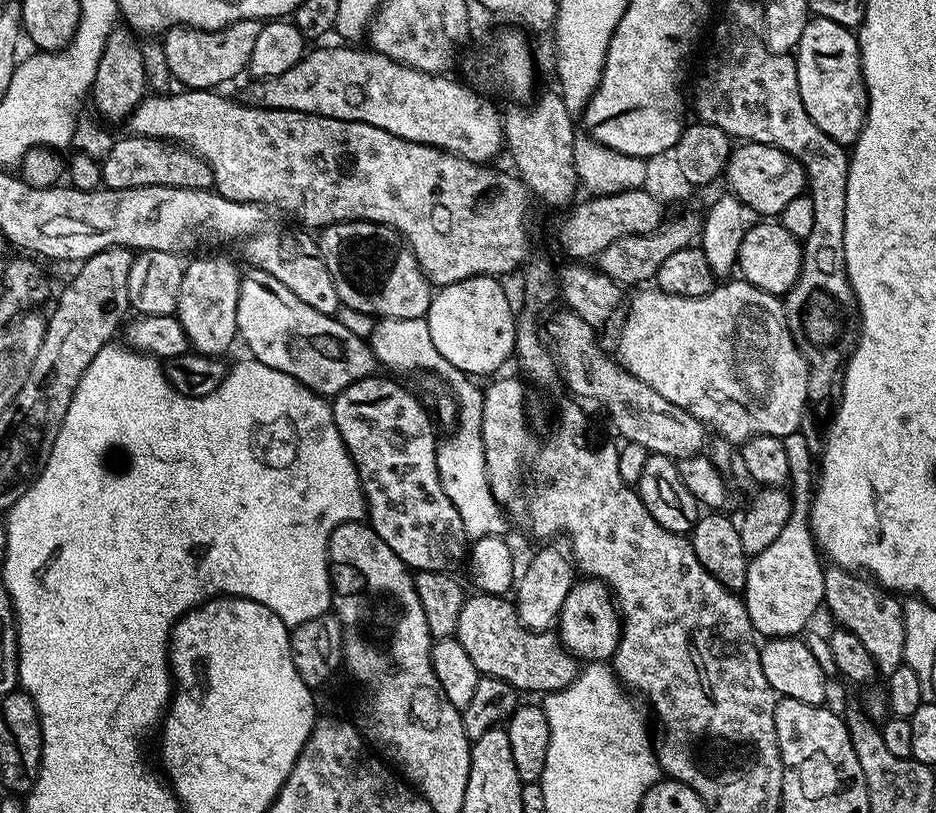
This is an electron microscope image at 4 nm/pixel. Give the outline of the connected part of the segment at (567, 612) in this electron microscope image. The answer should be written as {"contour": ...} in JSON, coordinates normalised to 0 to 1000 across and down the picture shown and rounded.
{"contour":[[[620,711],[612,717],[596,759],[596,781],[605,801],[620,814],[645,814],[657,802],[662,788],[663,761],[652,737],[652,724],[640,711]]]}

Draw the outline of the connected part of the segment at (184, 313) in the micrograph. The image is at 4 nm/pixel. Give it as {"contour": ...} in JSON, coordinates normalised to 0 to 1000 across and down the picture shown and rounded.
{"contour":[[[222,317],[200,321],[186,387],[192,392],[194,406],[199,406],[204,432],[214,433],[218,438],[238,439],[239,432],[248,422],[253,422],[252,397],[257,348],[257,331],[252,331],[248,320]]]}

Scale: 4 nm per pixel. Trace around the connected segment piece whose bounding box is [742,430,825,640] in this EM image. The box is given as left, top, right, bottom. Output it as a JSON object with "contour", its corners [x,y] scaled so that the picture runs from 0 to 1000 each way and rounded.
{"contour":[[[851,529],[838,536],[837,547],[843,566],[842,606],[845,613],[844,638],[825,670],[800,688],[793,737],[798,745],[804,776],[817,786],[843,786],[858,779],[881,731],[880,694],[871,670],[866,648],[870,609],[870,561],[862,539]]]}

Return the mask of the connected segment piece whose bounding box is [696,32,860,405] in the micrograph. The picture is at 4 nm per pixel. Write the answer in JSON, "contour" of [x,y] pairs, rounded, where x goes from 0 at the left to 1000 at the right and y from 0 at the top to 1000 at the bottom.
{"contour":[[[774,39],[769,44],[769,65],[765,69],[765,80],[753,91],[748,98],[748,105],[744,108],[744,138],[749,149],[754,153],[762,153],[774,161],[777,167],[785,170],[791,175],[802,175],[804,177],[823,177],[827,182],[834,182],[839,189],[848,193],[859,207],[861,218],[861,231],[870,248],[870,283],[865,283],[863,294],[858,296],[859,316],[857,317],[857,332],[853,337],[853,342],[848,347],[848,352],[839,362],[835,368],[838,370],[838,385],[840,386],[840,396],[850,424],[854,426],[855,433],[861,440],[863,446],[863,490],[869,498],[885,497],[896,488],[902,481],[902,469],[899,466],[900,454],[905,449],[910,432],[915,428],[915,418],[919,413],[919,378],[915,370],[912,357],[908,352],[908,342],[904,332],[904,224],[906,223],[906,199],[908,187],[905,181],[895,175],[891,175],[891,170],[887,170],[887,165],[874,160],[874,155],[870,155],[870,150],[865,145],[865,140],[861,140],[861,130],[857,130],[857,116],[853,111],[853,96],[850,95],[850,75],[845,68],[834,66],[832,64],[823,64],[815,53],[799,54],[799,49],[791,39]]]}

